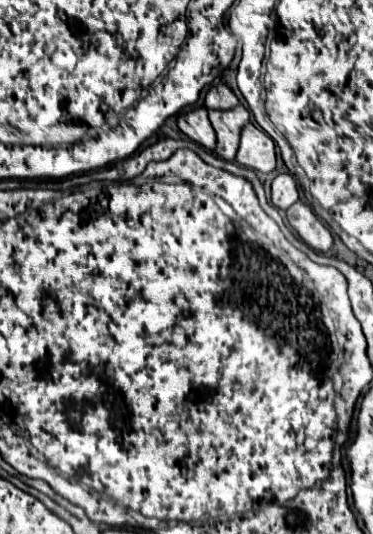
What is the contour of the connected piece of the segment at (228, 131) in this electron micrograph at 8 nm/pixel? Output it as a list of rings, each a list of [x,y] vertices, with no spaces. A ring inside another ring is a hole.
[[[236,106],[232,110],[210,110],[210,122],[216,130],[218,142],[214,148],[214,154],[224,158],[224,160],[234,160],[238,152],[238,142],[240,142],[240,132],[242,128],[250,122],[250,112],[244,106]]]

